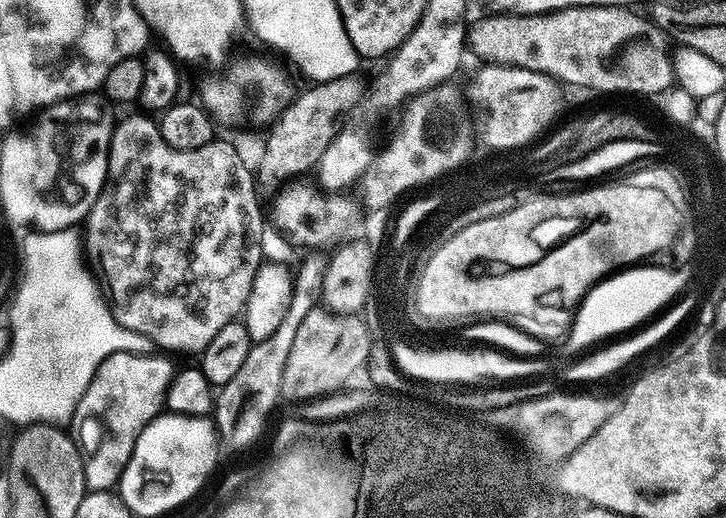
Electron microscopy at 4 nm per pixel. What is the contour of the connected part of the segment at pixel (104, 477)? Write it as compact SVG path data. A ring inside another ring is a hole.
M119 352L110 354L98 366L90 386L86 386L86 394L78 402L74 410L71 427L76 428L74 439L79 445L81 458L84 460L85 482L87 491L110 492L119 485L120 475L130 462L130 454L134 454L134 442L138 442L138 434L146 430L146 426L161 412L165 411L164 399L174 375L173 357L168 354L138 354L137 352Z

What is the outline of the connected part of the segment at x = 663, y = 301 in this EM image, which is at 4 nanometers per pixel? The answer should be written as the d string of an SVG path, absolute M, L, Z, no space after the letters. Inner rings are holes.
M629 266L601 280L599 284L592 285L576 309L572 327L566 333L569 350L580 354L609 338L639 329L661 310L669 307L670 298L676 295L677 288L684 280L685 275L677 272L647 271L643 266Z

